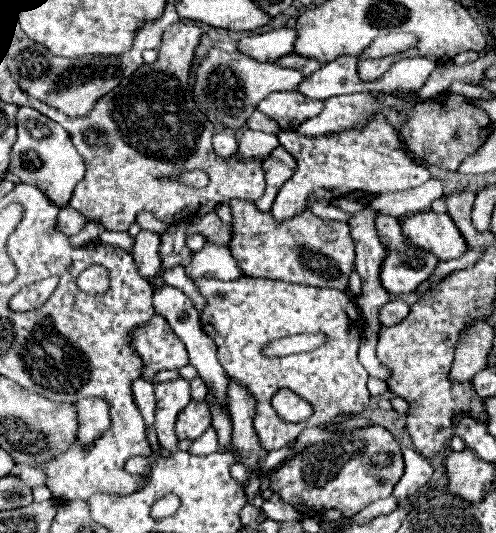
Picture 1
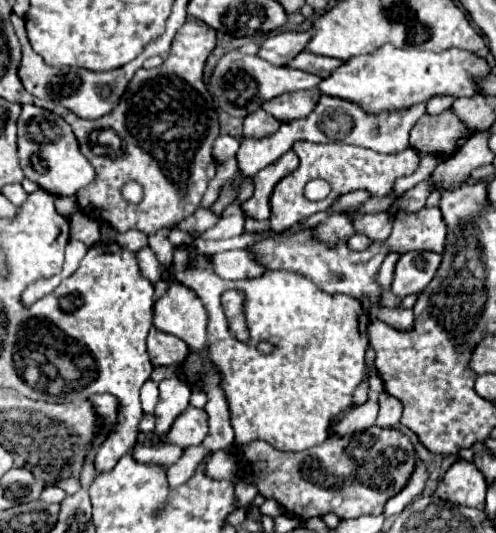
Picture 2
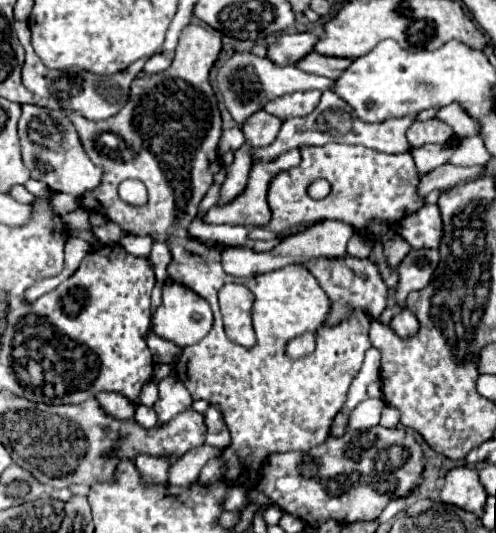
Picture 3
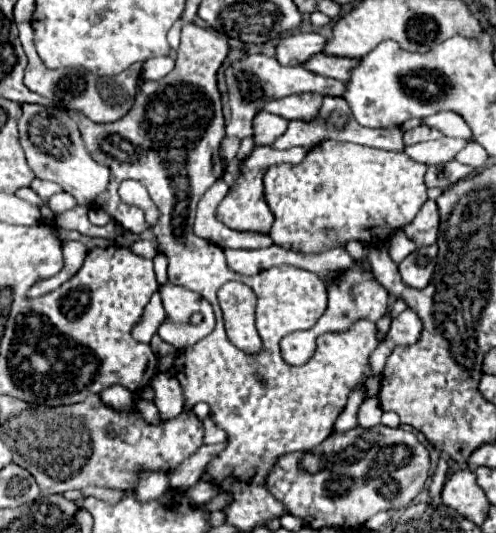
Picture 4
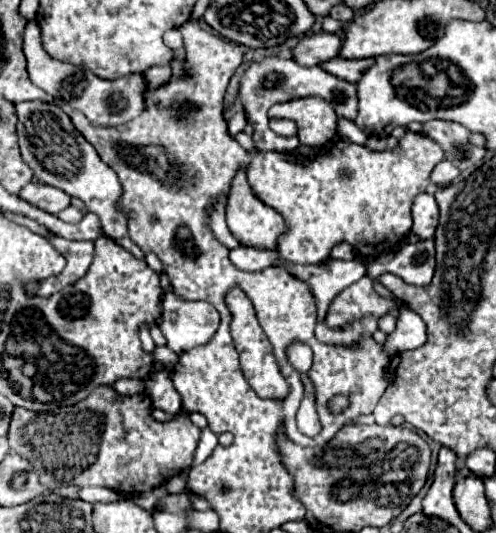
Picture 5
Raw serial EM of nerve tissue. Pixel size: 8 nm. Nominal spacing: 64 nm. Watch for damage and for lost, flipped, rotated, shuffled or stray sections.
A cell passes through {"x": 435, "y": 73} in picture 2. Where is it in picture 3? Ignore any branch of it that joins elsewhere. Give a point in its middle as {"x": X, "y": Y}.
{"x": 389, "y": 83}

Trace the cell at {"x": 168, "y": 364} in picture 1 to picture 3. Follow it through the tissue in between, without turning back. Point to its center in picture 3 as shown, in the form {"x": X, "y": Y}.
{"x": 165, "y": 353}

